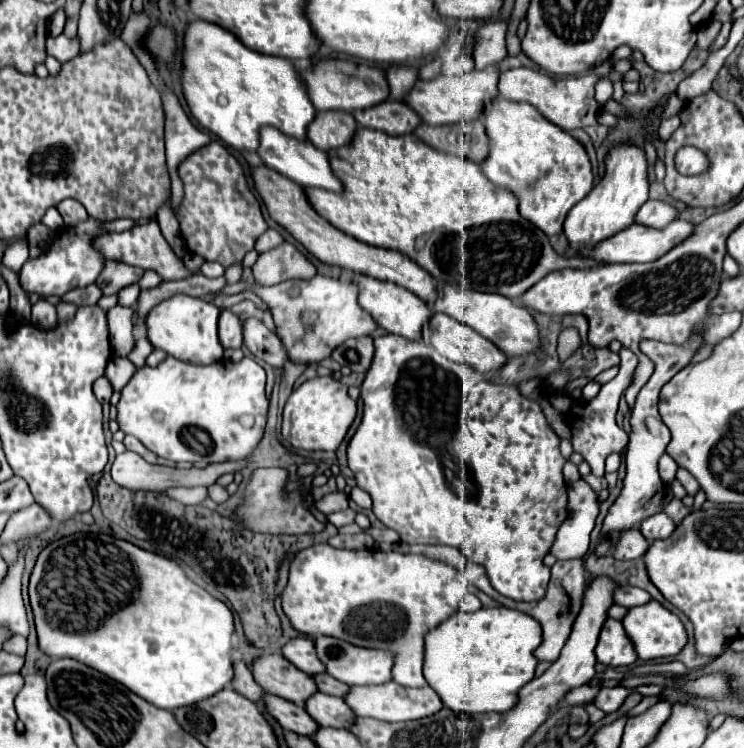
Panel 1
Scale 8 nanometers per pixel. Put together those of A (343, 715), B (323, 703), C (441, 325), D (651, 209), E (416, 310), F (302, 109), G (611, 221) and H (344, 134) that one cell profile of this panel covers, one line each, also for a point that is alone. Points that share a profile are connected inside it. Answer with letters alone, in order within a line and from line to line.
A B
C
D
E
F
G
H

